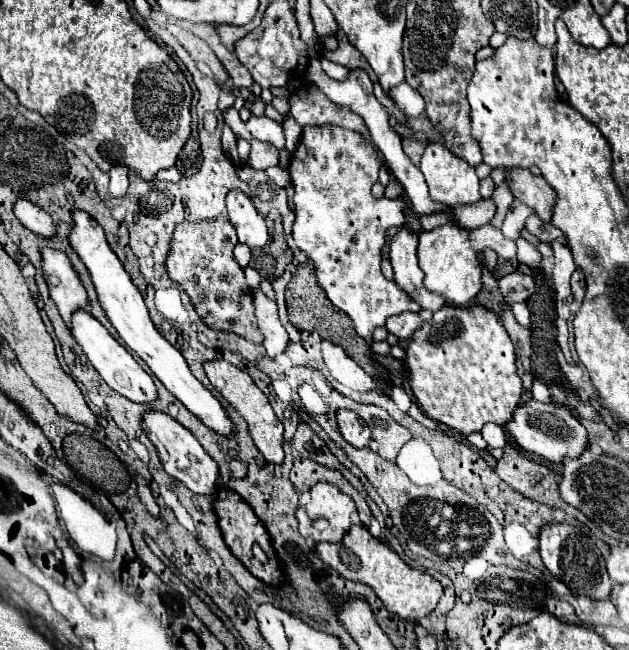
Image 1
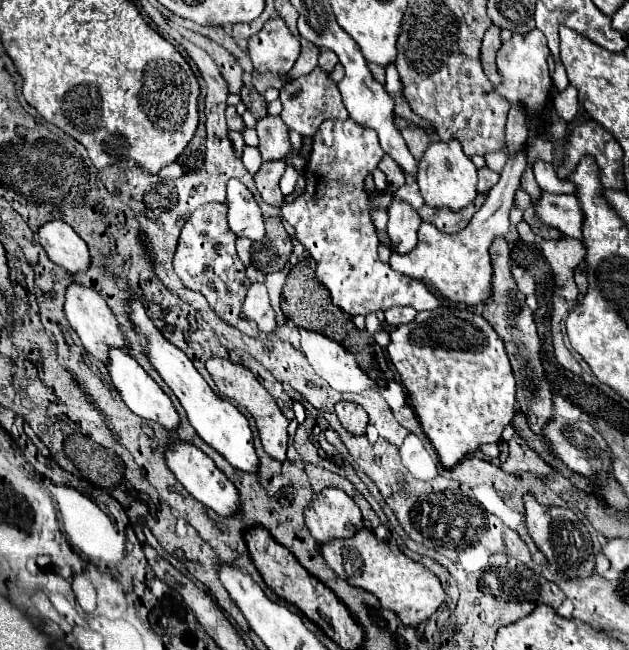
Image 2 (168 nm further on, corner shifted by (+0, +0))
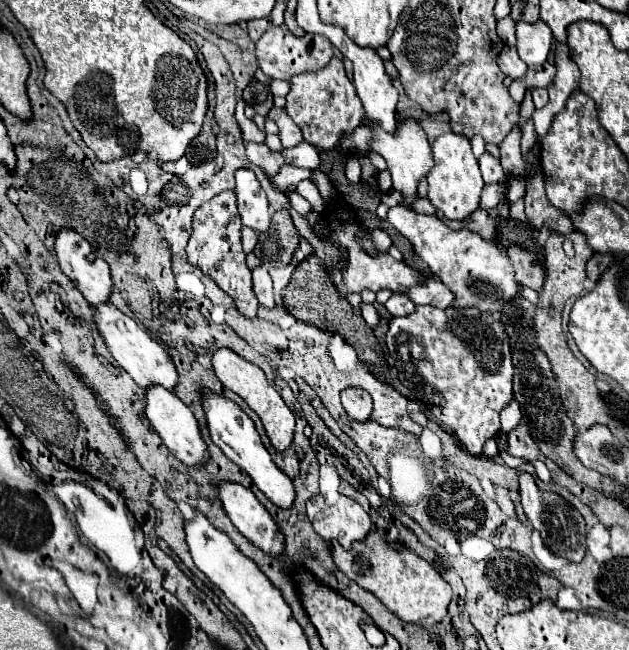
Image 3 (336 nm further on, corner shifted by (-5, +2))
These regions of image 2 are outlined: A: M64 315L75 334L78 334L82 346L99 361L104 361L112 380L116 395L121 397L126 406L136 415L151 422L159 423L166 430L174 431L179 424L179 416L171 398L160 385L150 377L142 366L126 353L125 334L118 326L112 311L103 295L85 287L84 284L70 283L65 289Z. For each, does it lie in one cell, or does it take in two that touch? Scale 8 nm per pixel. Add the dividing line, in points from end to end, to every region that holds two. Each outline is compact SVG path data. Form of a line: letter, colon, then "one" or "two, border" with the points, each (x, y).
A: two, border (125, 349), (116, 346), (111, 347), (107, 351), (104, 361)

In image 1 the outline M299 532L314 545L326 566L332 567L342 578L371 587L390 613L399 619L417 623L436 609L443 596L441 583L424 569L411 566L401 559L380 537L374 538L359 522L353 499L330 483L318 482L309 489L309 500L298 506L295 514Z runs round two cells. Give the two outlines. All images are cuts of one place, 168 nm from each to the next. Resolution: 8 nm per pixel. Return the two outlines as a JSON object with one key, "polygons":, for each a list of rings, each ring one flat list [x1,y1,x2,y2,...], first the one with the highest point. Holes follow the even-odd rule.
{"polygons":[[[318,482,309,489,309,500,298,506,295,514,299,532,312,545,320,542,338,543,349,529,359,524,359,513,353,499,330,483]],[[357,524,349,529,338,543,320,542,314,545,316,553,326,566,332,567,342,578,371,587,390,613,399,619,417,623,436,609,443,596,441,583,424,569,411,566,401,559,380,537,374,538,367,527]]]}

